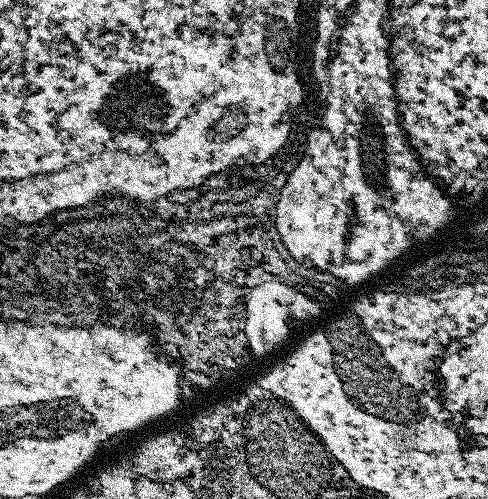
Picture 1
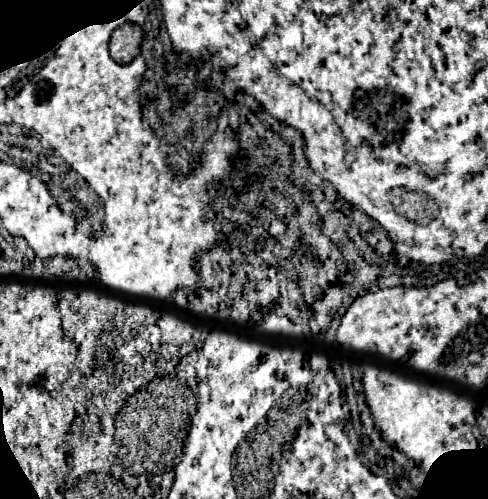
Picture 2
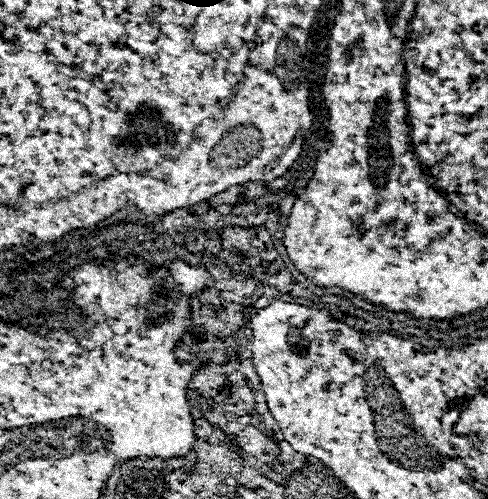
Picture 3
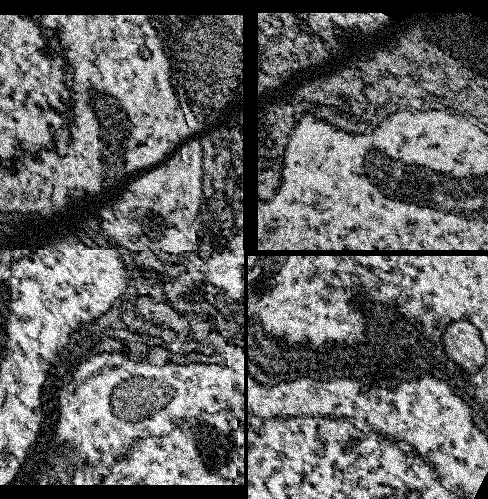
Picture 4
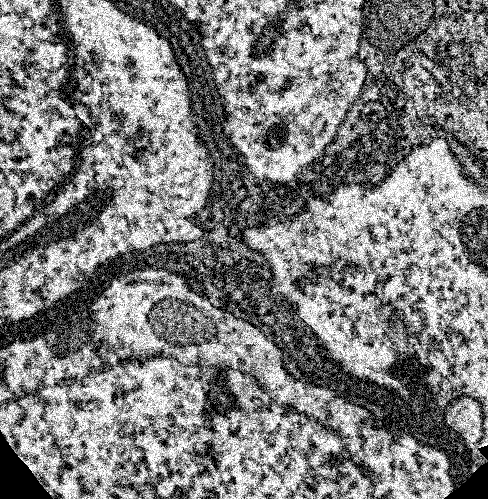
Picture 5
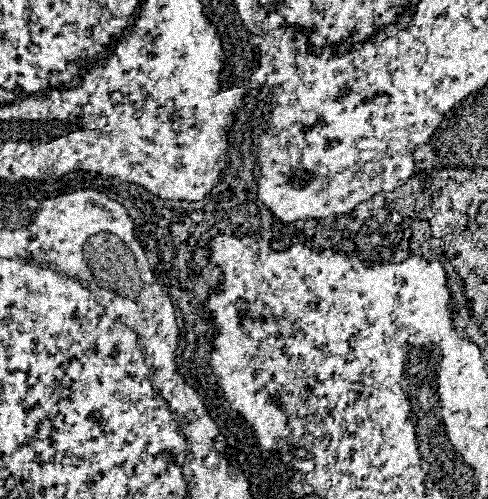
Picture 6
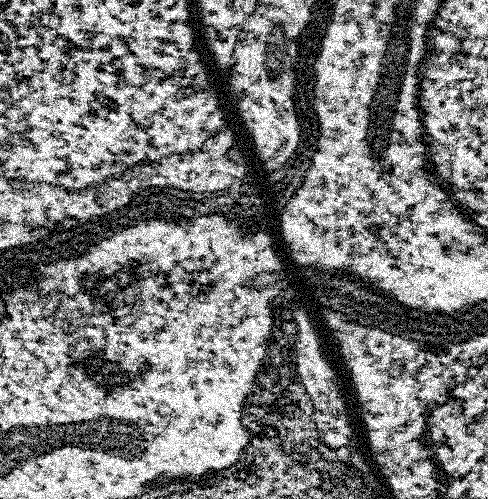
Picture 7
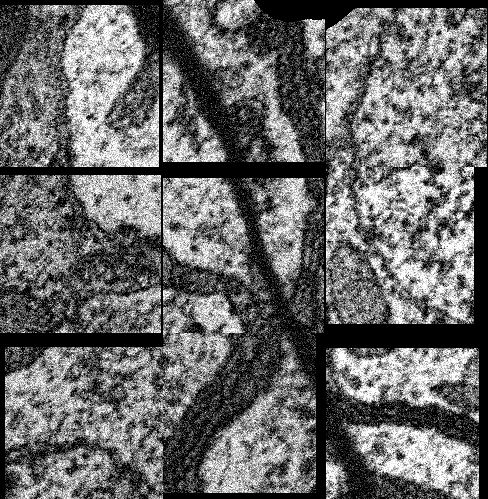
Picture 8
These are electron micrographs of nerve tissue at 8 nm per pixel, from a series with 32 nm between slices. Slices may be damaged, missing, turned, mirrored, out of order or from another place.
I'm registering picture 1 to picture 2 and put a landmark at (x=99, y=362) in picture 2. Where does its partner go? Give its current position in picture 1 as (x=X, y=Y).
(x=201, y=467)

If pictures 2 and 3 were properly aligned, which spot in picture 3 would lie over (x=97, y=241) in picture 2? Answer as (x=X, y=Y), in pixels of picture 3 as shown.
(x=107, y=439)

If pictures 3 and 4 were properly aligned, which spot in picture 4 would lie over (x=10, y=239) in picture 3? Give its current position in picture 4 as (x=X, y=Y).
(x=387, y=397)

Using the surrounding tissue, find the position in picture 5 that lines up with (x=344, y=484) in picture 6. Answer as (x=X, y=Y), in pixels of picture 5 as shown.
(x=475, y=373)

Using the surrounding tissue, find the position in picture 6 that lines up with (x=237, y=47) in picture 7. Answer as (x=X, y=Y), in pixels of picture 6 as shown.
(x=2, y=258)

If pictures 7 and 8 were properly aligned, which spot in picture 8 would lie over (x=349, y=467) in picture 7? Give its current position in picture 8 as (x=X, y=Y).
(x=59, y=322)

